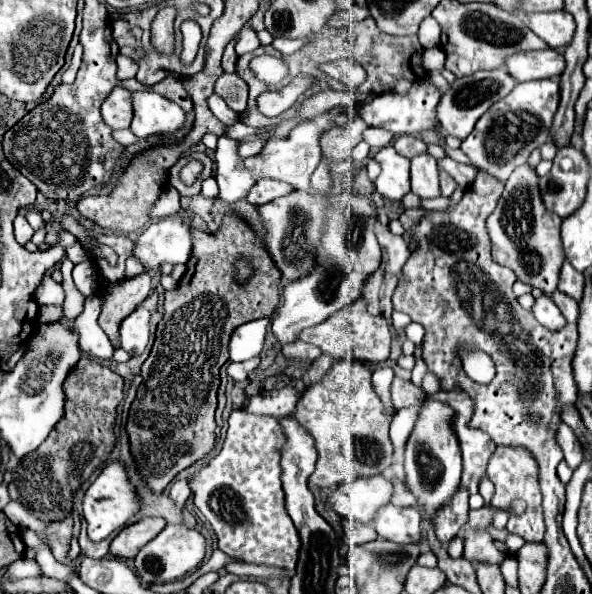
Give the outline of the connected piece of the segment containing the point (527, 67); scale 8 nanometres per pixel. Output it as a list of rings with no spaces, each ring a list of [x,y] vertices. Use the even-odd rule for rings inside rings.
[[[557,49],[545,51],[525,51],[507,59],[507,69],[513,77],[521,81],[537,81],[559,77],[565,69],[565,57]]]

